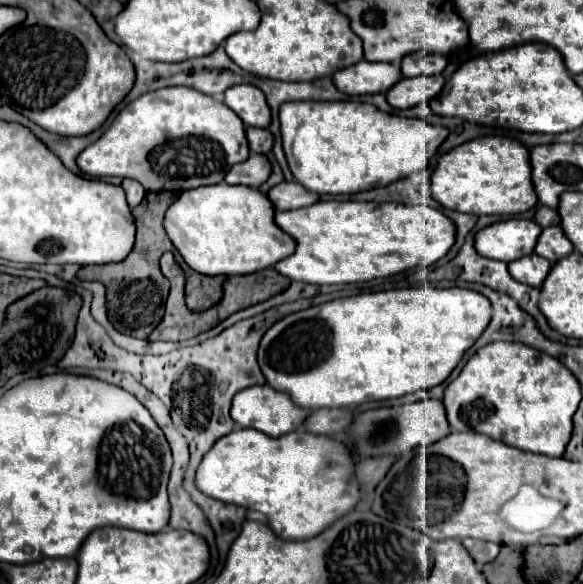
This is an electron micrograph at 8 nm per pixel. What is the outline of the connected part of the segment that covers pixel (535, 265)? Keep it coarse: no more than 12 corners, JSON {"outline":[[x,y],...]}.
{"outline":[[537,254],[513,260],[509,274],[539,288],[551,264]]}

